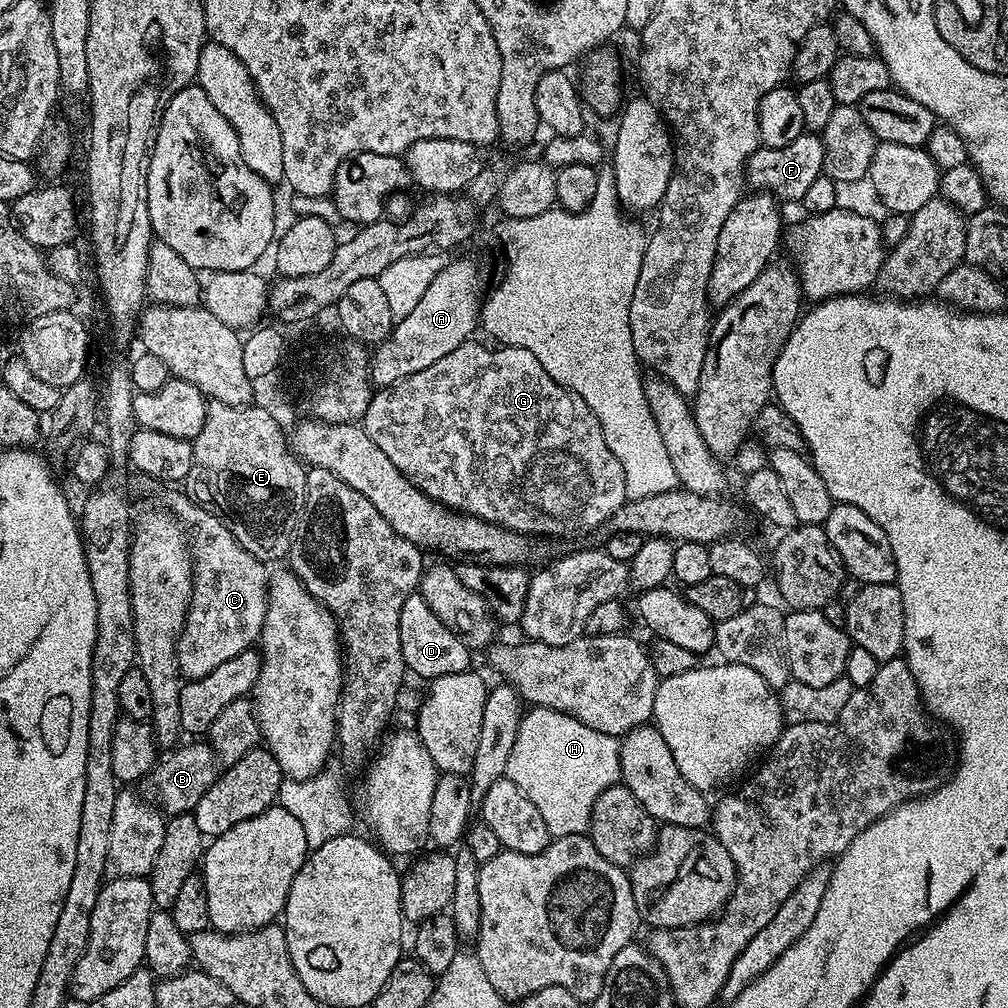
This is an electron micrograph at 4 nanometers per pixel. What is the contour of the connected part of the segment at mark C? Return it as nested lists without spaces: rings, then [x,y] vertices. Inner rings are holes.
[[[187,495],[174,497],[170,508],[190,533],[192,550],[192,601],[176,643],[176,657],[181,677],[197,680],[259,641],[266,618],[270,572],[264,569],[265,561],[246,551],[219,518]]]

